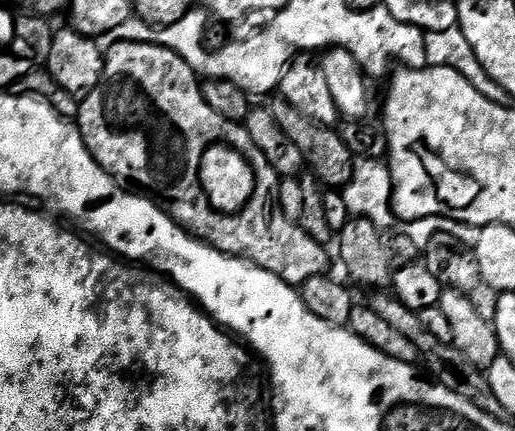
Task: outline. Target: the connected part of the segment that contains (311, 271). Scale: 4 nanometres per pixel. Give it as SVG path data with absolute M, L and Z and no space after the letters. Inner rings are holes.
M119 42L115 46L111 46L111 50L105 53L105 69L103 70L103 78L99 82L99 86L95 86L95 90L91 90L91 94L80 101L79 111L75 117L75 123L81 130L81 137L87 146L87 150L95 158L95 162L99 162L99 166L108 176L117 183L120 188L133 193L134 196L143 196L147 200L152 200L158 208L164 210L177 224L181 225L186 232L194 235L199 240L204 240L210 244L212 248L218 248L219 251L227 253L229 256L239 256L242 260L248 260L249 263L259 266L263 270L267 270L271 274L275 274L275 278L279 278L283 282L300 286L303 282L307 282L307 278L315 278L316 276L326 275L329 269L329 248L324 244L316 244L304 230L301 229L300 223L288 220L286 216L282 216L280 211L273 210L269 212L269 207L277 204L277 195L281 189L282 177L274 174L271 170L271 162L267 162L267 158L263 158L263 154L259 154L259 150L253 147L251 138L247 134L247 130L243 126L233 124L230 120L219 118L215 114L215 110L211 110L211 106L207 106L207 102L203 102L203 94L201 93L202 81L191 66L187 66L187 62L183 62L183 58L179 58L179 54L175 54L171 50L167 50L158 44L136 44L135 42ZM224 142L235 148L238 154L245 156L246 162L250 164L251 170L256 176L254 182L253 196L250 202L241 212L233 215L225 215L217 212L213 208L211 202L205 196L203 186L200 184L200 160L204 156L204 152L208 150L210 145L220 145Z

